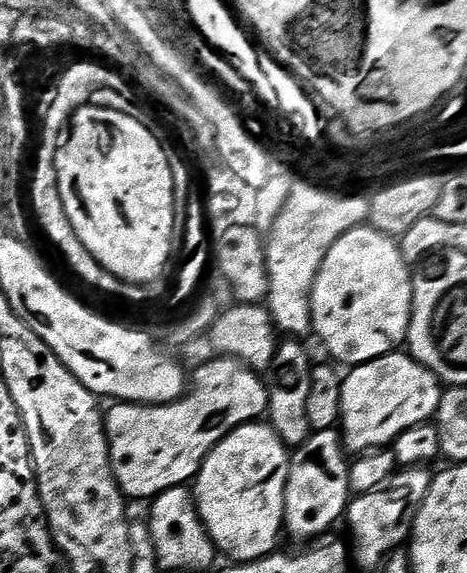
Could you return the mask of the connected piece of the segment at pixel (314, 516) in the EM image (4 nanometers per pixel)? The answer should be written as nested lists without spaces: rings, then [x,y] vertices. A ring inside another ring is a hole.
[[[328,428],[318,432],[310,431],[307,442],[303,442],[298,448],[292,449],[289,461],[289,473],[287,474],[287,490],[285,491],[285,526],[284,531],[289,532],[297,540],[313,542],[318,538],[332,533],[337,524],[337,519],[346,515],[351,493],[349,490],[349,465],[347,449],[343,443],[343,437],[337,428]]]

